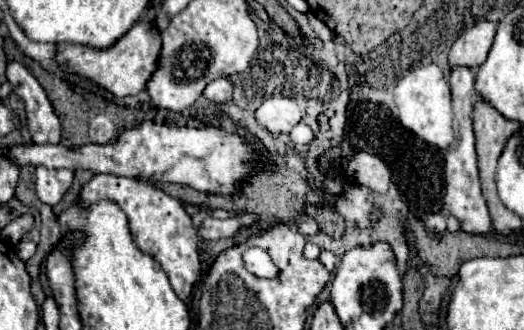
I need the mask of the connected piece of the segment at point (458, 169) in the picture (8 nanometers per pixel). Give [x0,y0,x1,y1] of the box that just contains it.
[444,68,492,232]

